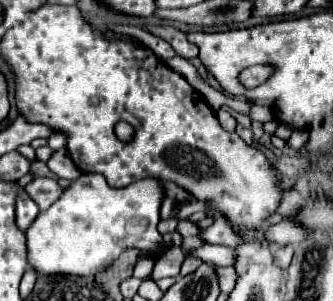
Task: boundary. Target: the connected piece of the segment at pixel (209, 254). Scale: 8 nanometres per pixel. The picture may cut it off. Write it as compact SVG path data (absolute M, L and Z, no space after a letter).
M205 244L187 256L199 257L202 261L213 265L227 265L233 267L237 261L237 253L223 245Z

